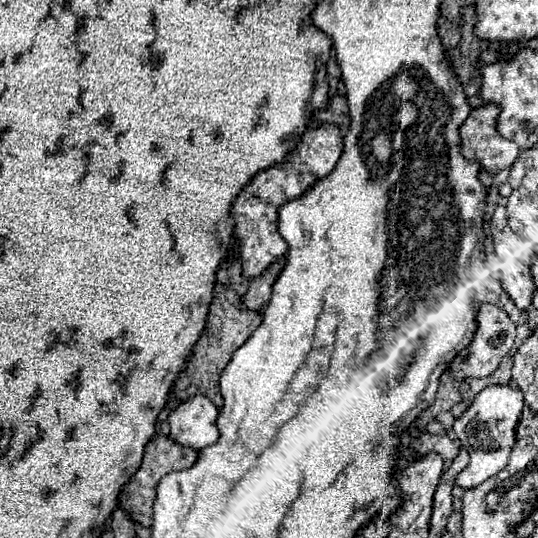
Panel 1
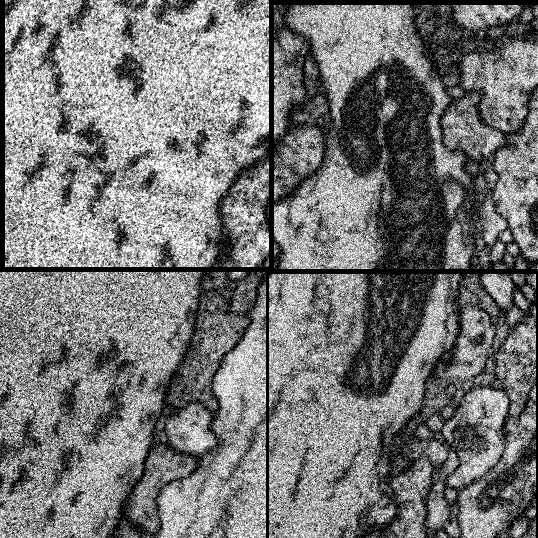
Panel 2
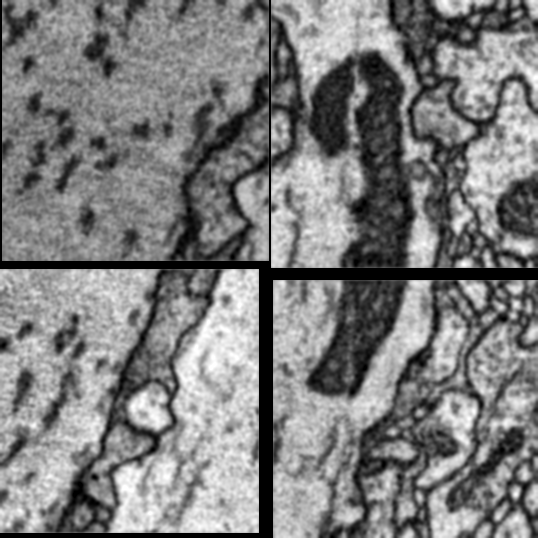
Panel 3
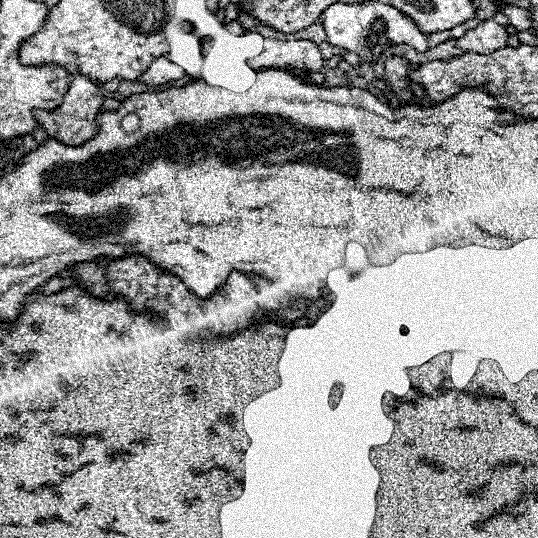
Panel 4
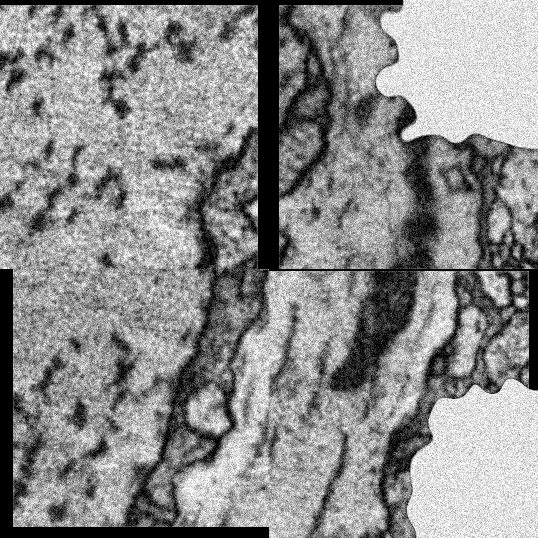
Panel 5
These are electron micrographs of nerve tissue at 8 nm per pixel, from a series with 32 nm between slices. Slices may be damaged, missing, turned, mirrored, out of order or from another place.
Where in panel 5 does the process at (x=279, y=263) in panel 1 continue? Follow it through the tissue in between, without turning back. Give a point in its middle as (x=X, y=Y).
(x=253, y=281)

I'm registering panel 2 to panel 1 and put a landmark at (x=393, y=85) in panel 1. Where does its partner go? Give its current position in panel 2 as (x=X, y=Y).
(x=372, y=82)

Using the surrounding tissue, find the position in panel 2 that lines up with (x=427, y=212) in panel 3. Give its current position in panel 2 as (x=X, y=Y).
(x=459, y=223)

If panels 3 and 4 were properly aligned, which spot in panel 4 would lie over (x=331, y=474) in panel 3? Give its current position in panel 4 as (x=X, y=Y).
(x=437, y=131)

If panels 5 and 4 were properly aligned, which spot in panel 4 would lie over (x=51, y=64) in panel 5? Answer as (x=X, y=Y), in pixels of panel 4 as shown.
(x=119, y=516)

